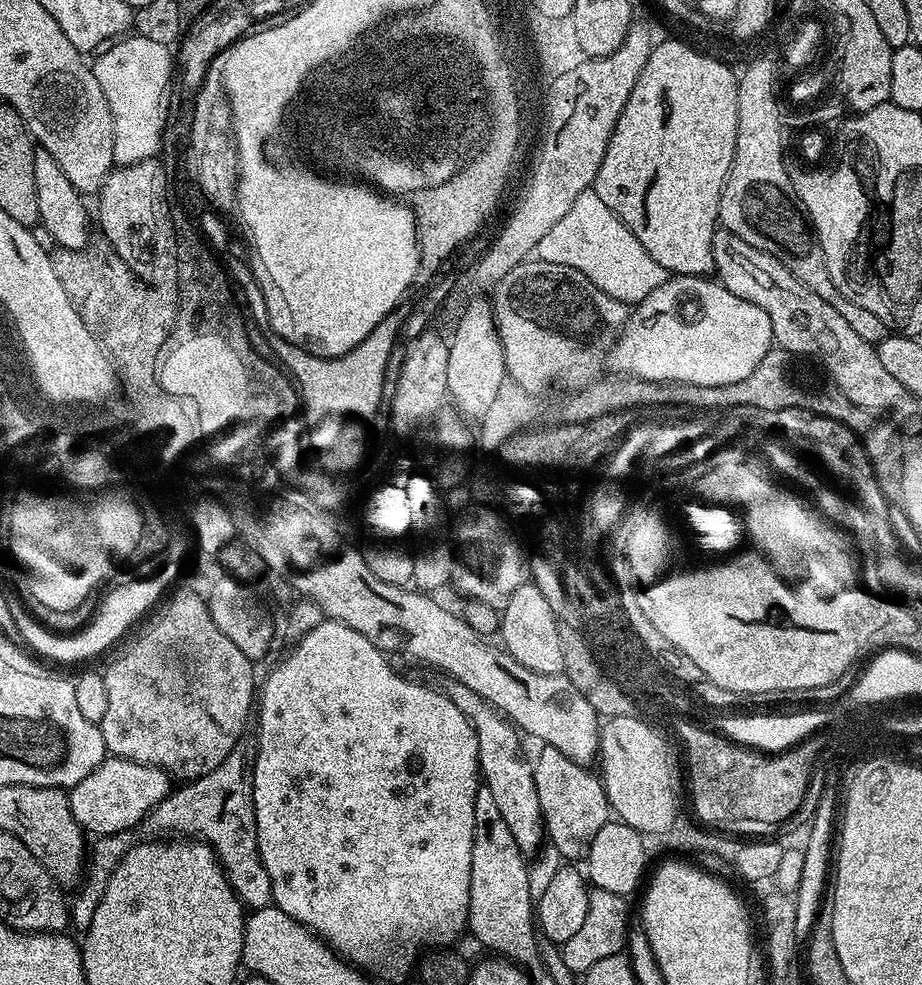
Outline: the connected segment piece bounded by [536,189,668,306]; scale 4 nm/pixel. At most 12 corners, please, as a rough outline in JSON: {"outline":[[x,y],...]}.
{"outline":[[592,189],[536,256],[627,306],[668,279]]}

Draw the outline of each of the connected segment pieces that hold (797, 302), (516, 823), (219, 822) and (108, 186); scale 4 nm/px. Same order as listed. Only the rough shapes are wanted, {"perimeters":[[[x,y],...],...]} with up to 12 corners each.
{"perimeters":[[[714,234],[720,283],[762,306],[785,353],[813,356],[858,406],[902,382],[873,344],[778,258]],[[479,725],[480,775],[525,854],[545,839],[522,736]],[[255,739],[181,783],[142,828],[195,838],[248,910],[272,904],[254,814]],[[146,162],[109,172],[98,220],[119,261],[144,272],[164,176]]]}

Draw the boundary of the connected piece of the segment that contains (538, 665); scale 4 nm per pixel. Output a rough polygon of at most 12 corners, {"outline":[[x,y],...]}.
{"outline":[[538,586],[510,594],[505,652],[526,670],[563,673],[558,622]]}

